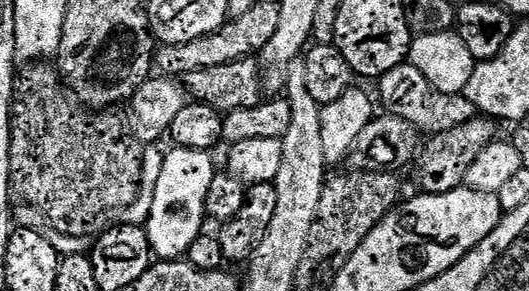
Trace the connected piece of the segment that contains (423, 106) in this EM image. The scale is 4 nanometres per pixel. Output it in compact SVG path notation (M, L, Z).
M394 63L379 80L381 104L388 115L405 119L417 128L419 133L429 136L438 136L447 130L455 130L455 126L463 126L463 122L471 122L471 118L478 116L477 108L464 94L440 93L412 64L396 64Z

